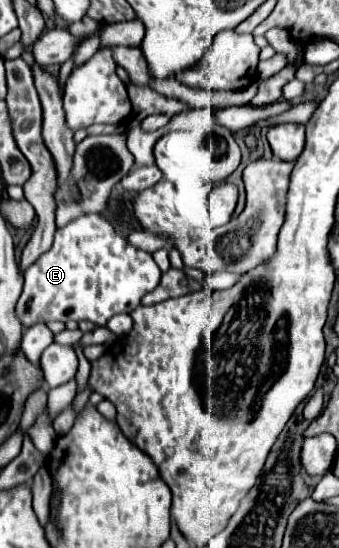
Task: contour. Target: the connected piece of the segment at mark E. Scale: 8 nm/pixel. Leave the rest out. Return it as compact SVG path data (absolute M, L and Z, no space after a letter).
M82 215L60 227L50 251L24 271L24 291L16 305L22 329L48 321L92 321L106 325L118 313L130 313L160 283L162 271L152 255L132 247L102 215Z

